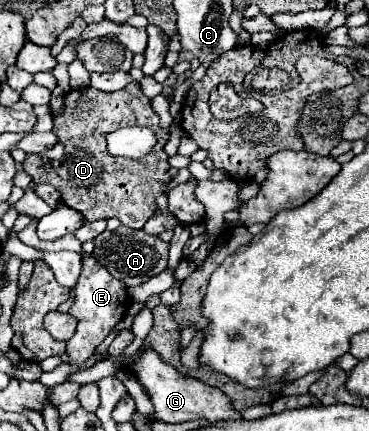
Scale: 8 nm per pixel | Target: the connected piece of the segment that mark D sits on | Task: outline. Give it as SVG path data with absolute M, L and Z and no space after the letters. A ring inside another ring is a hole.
M131 82L117 92L101 92L93 88L77 88L67 92L65 110L63 114L55 116L53 134L59 138L59 142L65 144L65 156L61 164L47 172L43 168L41 156L29 154L23 162L23 168L33 178L33 182L45 182L57 188L63 202L69 208L81 212L89 222L115 216L123 226L143 228L143 224L157 210L155 198L163 192L163 186L171 180L171 176L167 174L169 164L163 150L169 132L159 128L159 116L153 112L151 100L141 92L141 86ZM123 126L147 126L155 132L157 144L149 156L131 160L115 158L107 152L105 134Z

